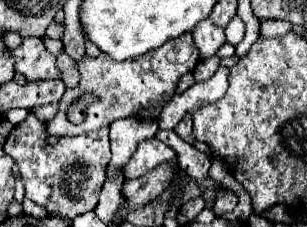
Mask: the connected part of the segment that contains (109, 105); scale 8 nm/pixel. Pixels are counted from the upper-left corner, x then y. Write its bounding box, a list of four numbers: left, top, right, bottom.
[47,32,199,136]

